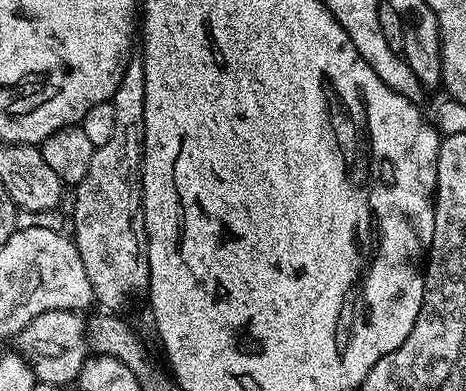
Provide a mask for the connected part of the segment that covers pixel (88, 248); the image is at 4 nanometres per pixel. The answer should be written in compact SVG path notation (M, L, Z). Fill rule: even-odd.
M133 52L122 72L122 80L111 100L114 108L114 133L110 141L97 146L90 160L86 176L74 187L76 203L72 206L72 230L82 256L82 268L90 276L92 296L97 303L101 302L108 312L119 311L126 296L132 291L143 291L148 285L148 237L144 227L144 196L142 193L142 167L144 164L144 133L146 132L146 72L144 55Z

